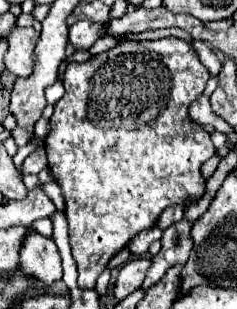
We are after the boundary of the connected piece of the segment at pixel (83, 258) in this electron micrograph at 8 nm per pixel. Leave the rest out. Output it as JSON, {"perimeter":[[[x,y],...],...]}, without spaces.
{"perimeter":[[[184,39],[126,41],[120,47],[94,55],[84,63],[68,63],[64,97],[54,105],[50,135],[44,141],[48,169],[62,189],[70,225],[72,255],[78,265],[78,287],[92,289],[108,261],[140,231],[156,225],[166,207],[186,199],[198,201],[206,191],[200,167],[216,153],[210,133],[192,121],[188,109],[204,93],[210,73]]]}

